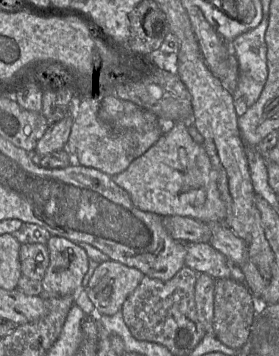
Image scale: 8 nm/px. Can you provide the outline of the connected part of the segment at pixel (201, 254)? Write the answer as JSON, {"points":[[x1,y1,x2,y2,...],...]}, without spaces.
{"points":[[210,243,185,244,185,265,195,270,198,274,205,273,210,275,214,280,233,278,234,267]]}

